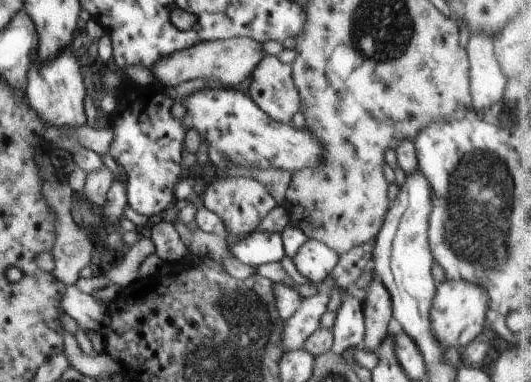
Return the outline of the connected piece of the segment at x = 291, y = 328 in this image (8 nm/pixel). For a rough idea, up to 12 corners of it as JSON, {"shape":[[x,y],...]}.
{"shape":[[328,275],[318,294],[303,299],[281,335],[284,353],[302,350],[320,325],[333,287]]}

